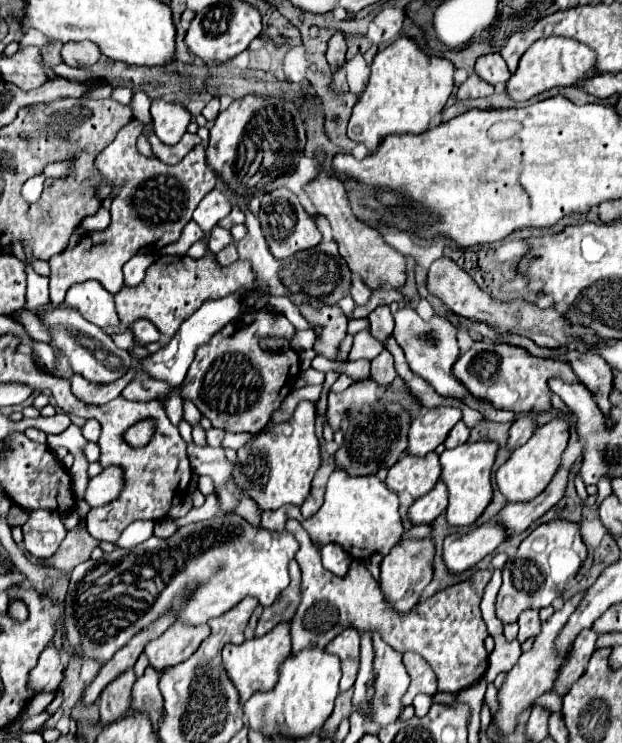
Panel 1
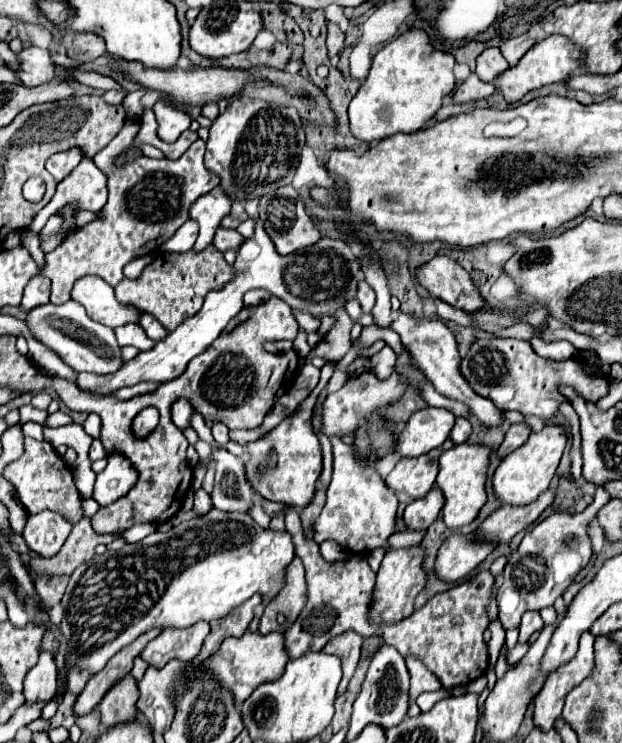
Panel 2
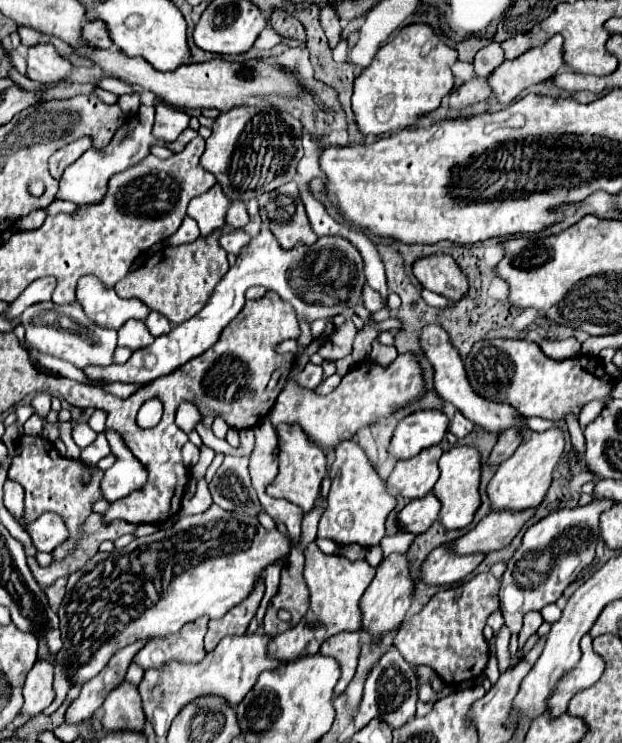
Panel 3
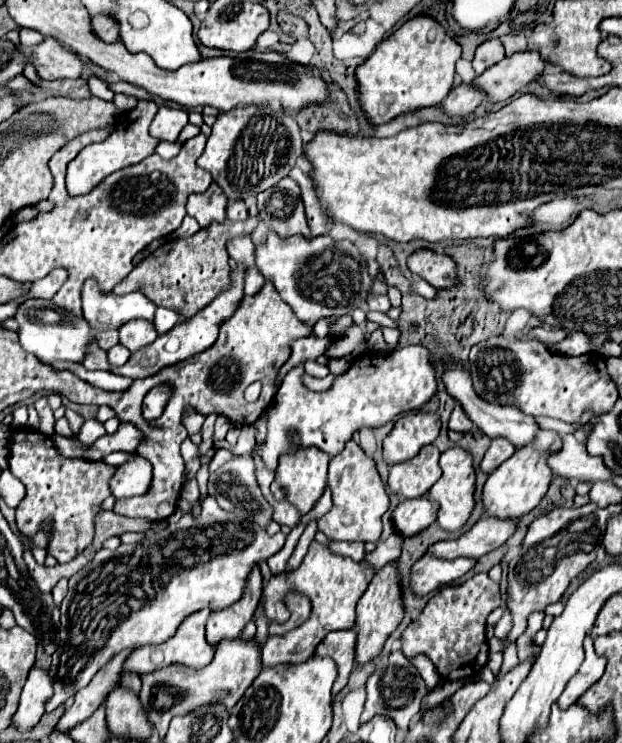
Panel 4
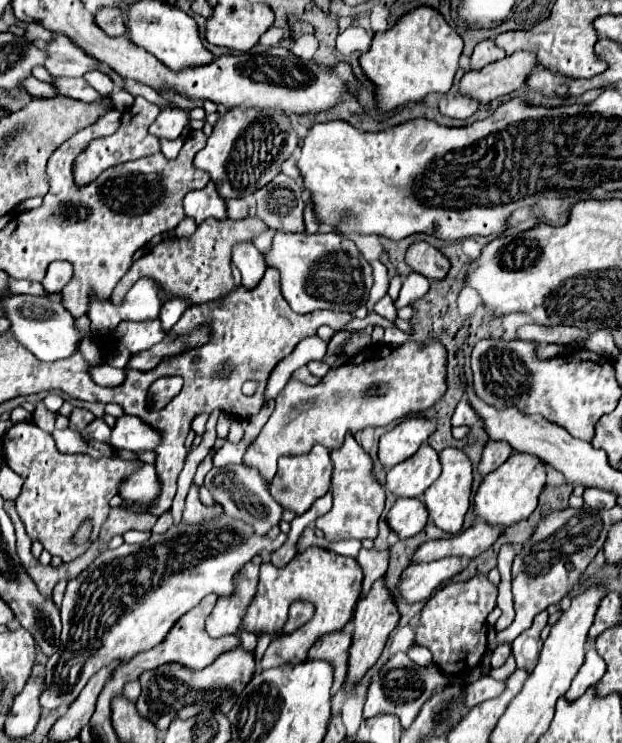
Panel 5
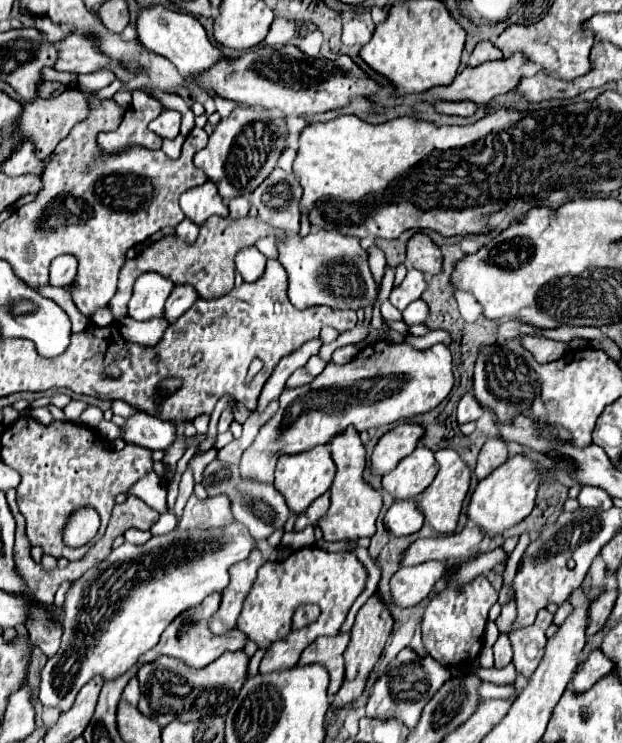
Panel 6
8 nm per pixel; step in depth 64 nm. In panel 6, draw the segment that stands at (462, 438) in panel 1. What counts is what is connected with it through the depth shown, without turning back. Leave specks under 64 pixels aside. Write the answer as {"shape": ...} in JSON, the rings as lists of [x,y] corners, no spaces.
{"shape":[[[464,394],[462,400],[460,400],[460,404],[458,404],[458,412],[456,412],[458,424],[476,422],[480,416],[482,416],[482,408],[480,408],[480,404],[476,402],[476,398],[474,398],[472,394]]]}

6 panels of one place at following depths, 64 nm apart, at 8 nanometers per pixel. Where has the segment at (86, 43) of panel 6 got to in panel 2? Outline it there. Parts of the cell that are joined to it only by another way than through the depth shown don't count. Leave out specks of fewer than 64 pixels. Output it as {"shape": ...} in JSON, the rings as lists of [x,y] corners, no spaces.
{"shape":[[[30,46],[30,48],[24,48],[16,58],[20,66],[14,72],[22,86],[34,88],[56,78],[56,66],[50,62],[48,50]]]}

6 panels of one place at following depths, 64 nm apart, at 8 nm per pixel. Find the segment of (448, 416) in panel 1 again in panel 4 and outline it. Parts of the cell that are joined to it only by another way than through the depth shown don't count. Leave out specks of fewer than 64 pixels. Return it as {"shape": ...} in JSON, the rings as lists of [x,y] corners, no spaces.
{"shape":[[[436,412],[406,414],[396,420],[384,440],[384,460],[388,464],[414,458],[422,446],[432,444],[440,434],[440,416]]]}

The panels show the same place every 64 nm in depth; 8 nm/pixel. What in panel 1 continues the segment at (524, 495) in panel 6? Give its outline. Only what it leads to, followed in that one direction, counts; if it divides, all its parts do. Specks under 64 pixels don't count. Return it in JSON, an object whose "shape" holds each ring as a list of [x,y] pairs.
{"shape":[[[556,416],[548,424],[540,426],[524,446],[512,452],[508,462],[502,464],[500,470],[496,472],[498,490],[508,498],[508,502],[528,502],[546,490],[552,476],[560,468],[562,452],[568,444],[568,438],[570,438],[570,420]]]}

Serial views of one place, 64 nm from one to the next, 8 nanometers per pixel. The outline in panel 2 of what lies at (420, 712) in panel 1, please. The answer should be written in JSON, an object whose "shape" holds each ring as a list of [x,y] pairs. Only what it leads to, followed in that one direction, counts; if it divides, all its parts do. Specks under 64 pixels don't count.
{"shape":[[[444,688],[434,692],[424,692],[418,696],[416,703],[421,709],[421,712],[425,713],[429,711],[434,706],[434,704],[436,704],[436,702],[450,697],[450,694],[450,690],[446,690]]]}

